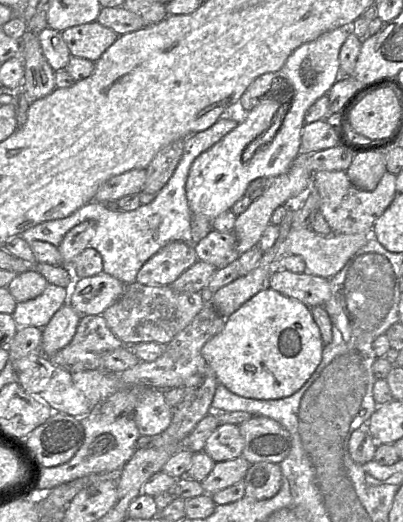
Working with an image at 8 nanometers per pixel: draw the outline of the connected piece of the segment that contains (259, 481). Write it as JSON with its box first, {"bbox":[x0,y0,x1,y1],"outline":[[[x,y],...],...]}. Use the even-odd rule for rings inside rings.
{"bbox":[244,462,282,500],"outline":[[[269,462],[250,464],[244,484],[246,497],[255,500],[272,498],[282,486],[282,473],[279,464]]]}

